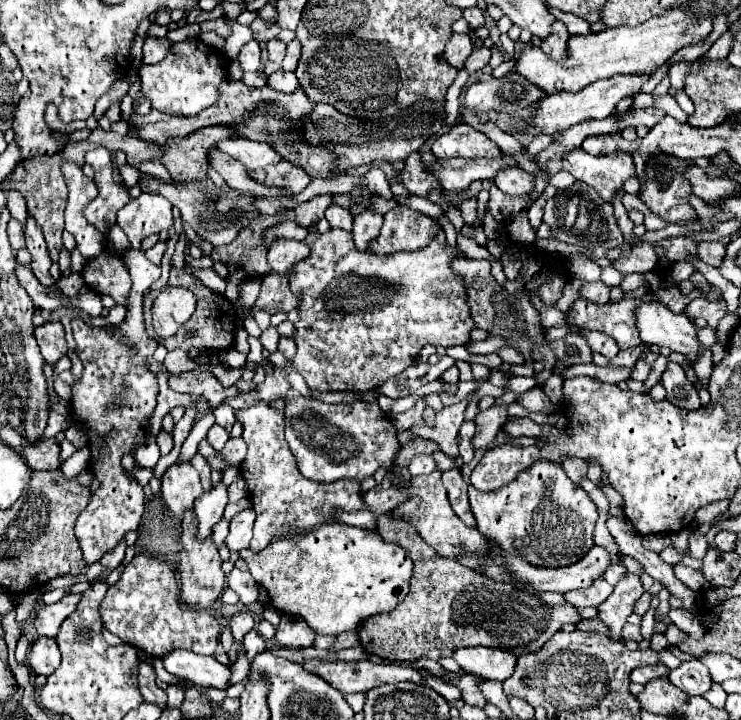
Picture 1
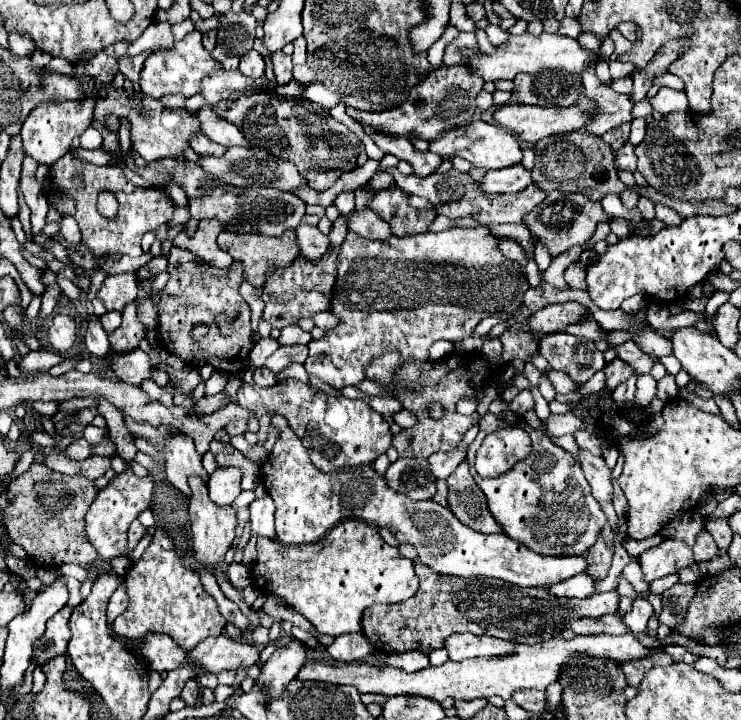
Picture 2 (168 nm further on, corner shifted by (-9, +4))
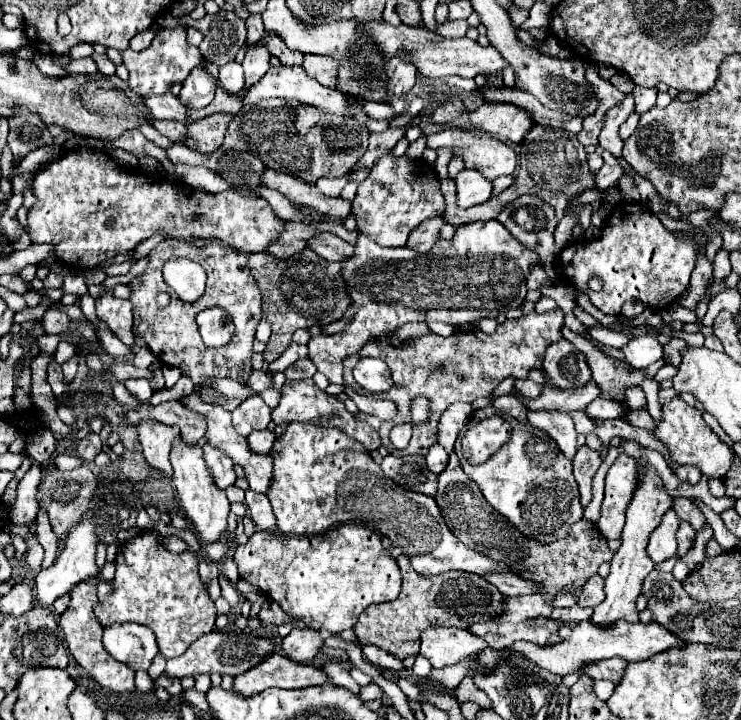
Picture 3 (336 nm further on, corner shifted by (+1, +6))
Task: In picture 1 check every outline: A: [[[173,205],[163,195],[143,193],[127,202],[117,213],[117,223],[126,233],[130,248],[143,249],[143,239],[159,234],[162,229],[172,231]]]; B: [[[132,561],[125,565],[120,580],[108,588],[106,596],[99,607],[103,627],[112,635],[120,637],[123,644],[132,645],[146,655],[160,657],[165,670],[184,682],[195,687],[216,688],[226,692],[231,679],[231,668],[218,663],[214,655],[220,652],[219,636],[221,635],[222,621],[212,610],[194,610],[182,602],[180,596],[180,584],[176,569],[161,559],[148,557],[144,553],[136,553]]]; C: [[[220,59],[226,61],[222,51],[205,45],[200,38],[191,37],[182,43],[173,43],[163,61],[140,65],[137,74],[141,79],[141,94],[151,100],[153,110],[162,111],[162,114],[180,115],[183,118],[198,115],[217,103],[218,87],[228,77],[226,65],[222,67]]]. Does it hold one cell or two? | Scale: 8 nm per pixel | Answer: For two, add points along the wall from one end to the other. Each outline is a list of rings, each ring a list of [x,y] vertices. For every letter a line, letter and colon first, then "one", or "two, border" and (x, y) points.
A: one
B: two, border (213, 656), (199, 654), (186, 649), (175, 649), (161, 658)
C: one

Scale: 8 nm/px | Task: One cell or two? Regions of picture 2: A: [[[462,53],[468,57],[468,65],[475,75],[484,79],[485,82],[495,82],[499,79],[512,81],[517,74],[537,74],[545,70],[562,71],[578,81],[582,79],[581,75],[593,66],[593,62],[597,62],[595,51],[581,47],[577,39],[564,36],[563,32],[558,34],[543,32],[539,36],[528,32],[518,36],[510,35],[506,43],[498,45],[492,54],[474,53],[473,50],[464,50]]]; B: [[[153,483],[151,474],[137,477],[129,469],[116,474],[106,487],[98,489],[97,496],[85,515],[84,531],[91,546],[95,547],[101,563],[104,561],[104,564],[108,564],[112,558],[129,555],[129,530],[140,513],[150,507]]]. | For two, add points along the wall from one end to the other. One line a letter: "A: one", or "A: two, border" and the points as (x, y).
A: one
B: one

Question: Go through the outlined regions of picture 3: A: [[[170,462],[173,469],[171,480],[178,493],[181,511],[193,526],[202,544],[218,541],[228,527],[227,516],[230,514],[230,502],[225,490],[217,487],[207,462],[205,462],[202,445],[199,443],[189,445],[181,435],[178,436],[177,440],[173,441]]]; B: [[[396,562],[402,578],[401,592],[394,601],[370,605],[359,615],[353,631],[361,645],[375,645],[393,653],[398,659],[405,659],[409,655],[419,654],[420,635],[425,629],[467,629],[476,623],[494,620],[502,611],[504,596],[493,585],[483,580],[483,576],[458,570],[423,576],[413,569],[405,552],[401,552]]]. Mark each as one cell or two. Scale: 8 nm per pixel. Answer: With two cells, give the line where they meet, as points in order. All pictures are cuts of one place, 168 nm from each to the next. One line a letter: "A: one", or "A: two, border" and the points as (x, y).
A: one
B: one

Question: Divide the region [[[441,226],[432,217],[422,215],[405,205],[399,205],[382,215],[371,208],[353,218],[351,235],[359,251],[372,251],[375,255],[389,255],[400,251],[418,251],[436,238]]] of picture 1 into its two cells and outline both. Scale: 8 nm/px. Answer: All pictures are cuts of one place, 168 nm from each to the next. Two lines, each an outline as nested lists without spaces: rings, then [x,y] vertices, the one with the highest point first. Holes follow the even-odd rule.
[[[399,205],[383,215],[380,233],[369,242],[375,255],[418,251],[436,238],[441,226],[432,217]]]
[[[371,208],[364,210],[364,212],[356,215],[356,218],[353,218],[351,235],[359,251],[369,250],[369,242],[379,235],[382,224],[382,213],[376,213],[376,211],[372,211]]]

